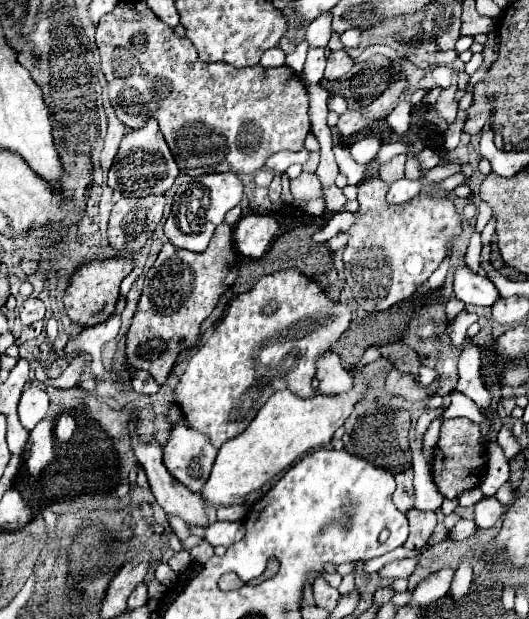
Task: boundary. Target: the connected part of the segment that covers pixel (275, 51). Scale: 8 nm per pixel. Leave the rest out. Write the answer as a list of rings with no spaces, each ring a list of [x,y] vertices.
[[[272,48],[272,50],[266,50],[262,54],[260,64],[266,66],[266,68],[276,68],[276,66],[282,66],[284,64],[284,58],[286,58],[286,54],[280,48]]]

